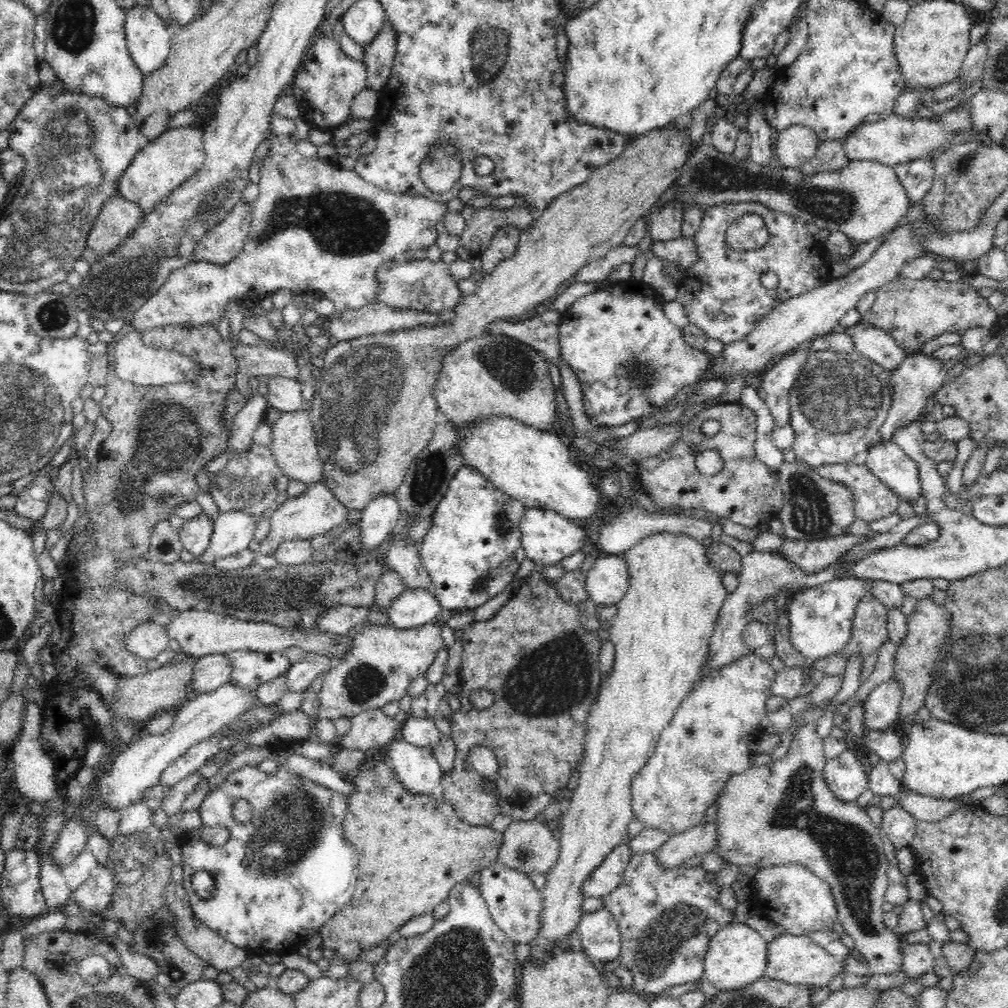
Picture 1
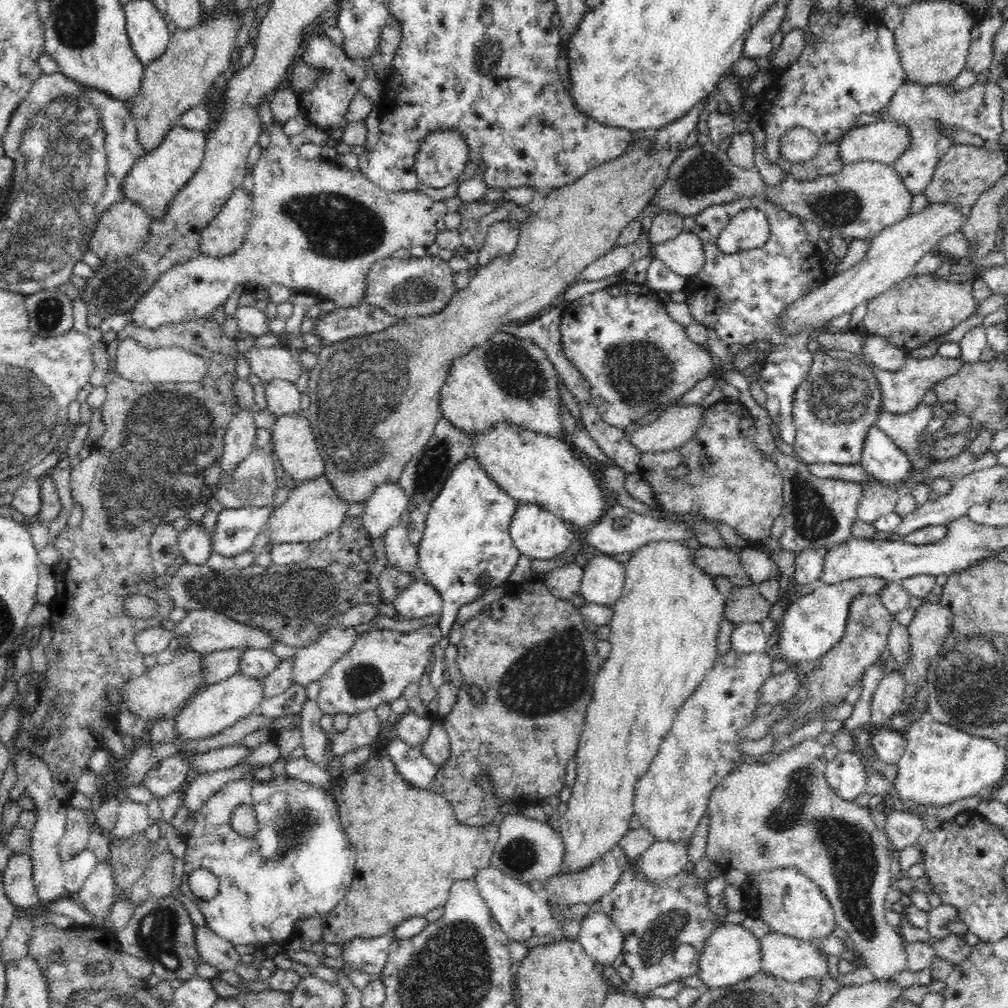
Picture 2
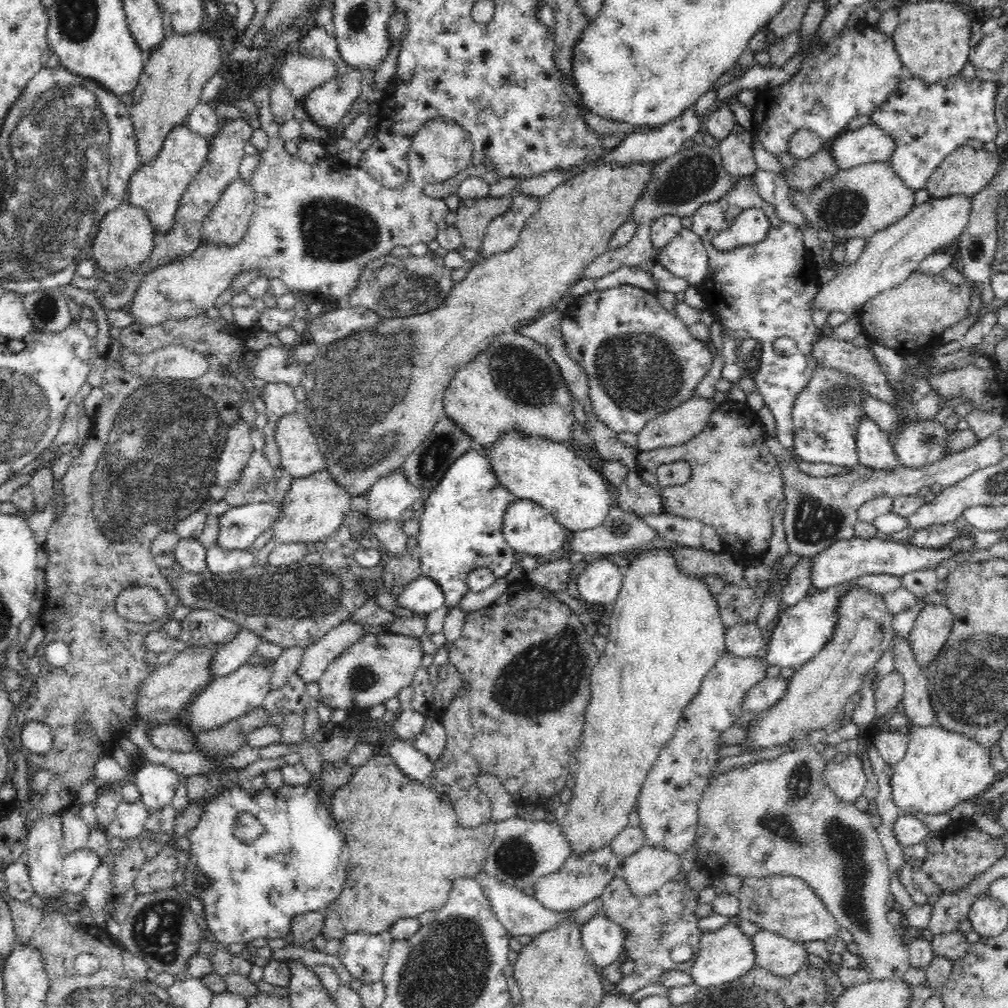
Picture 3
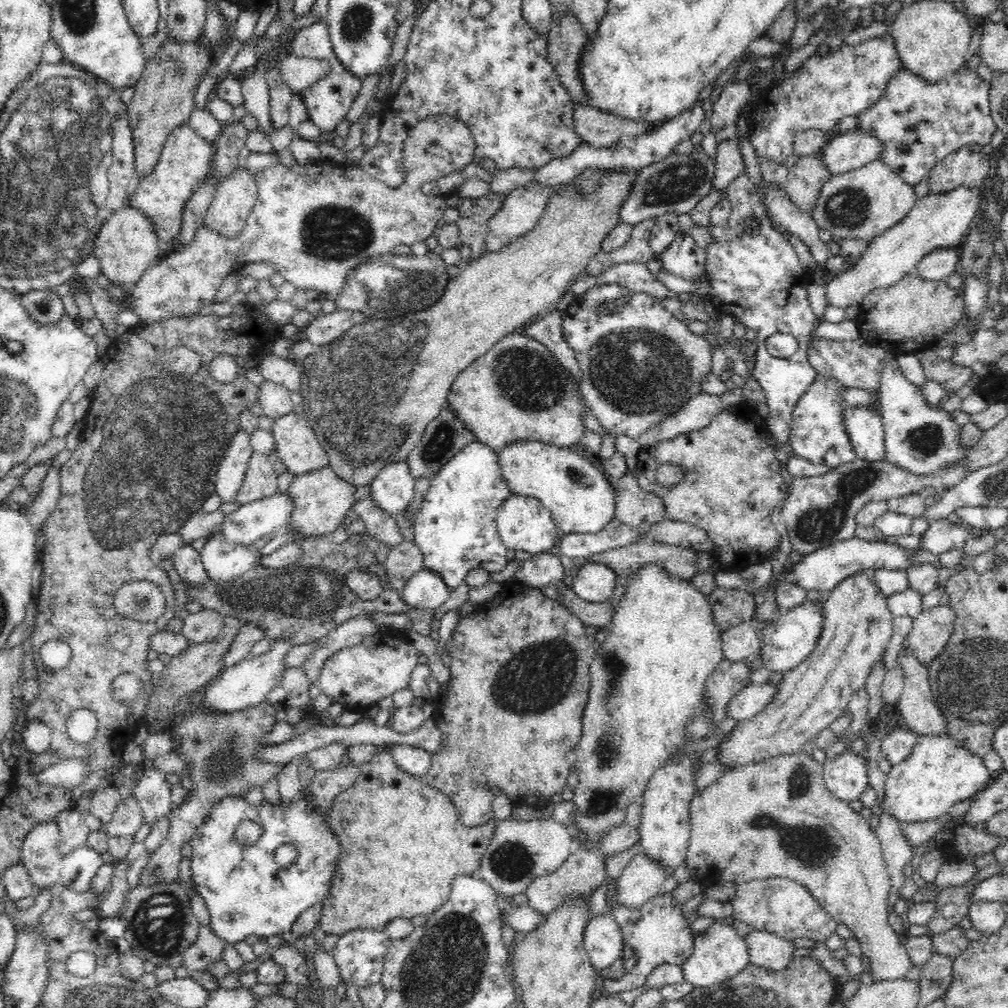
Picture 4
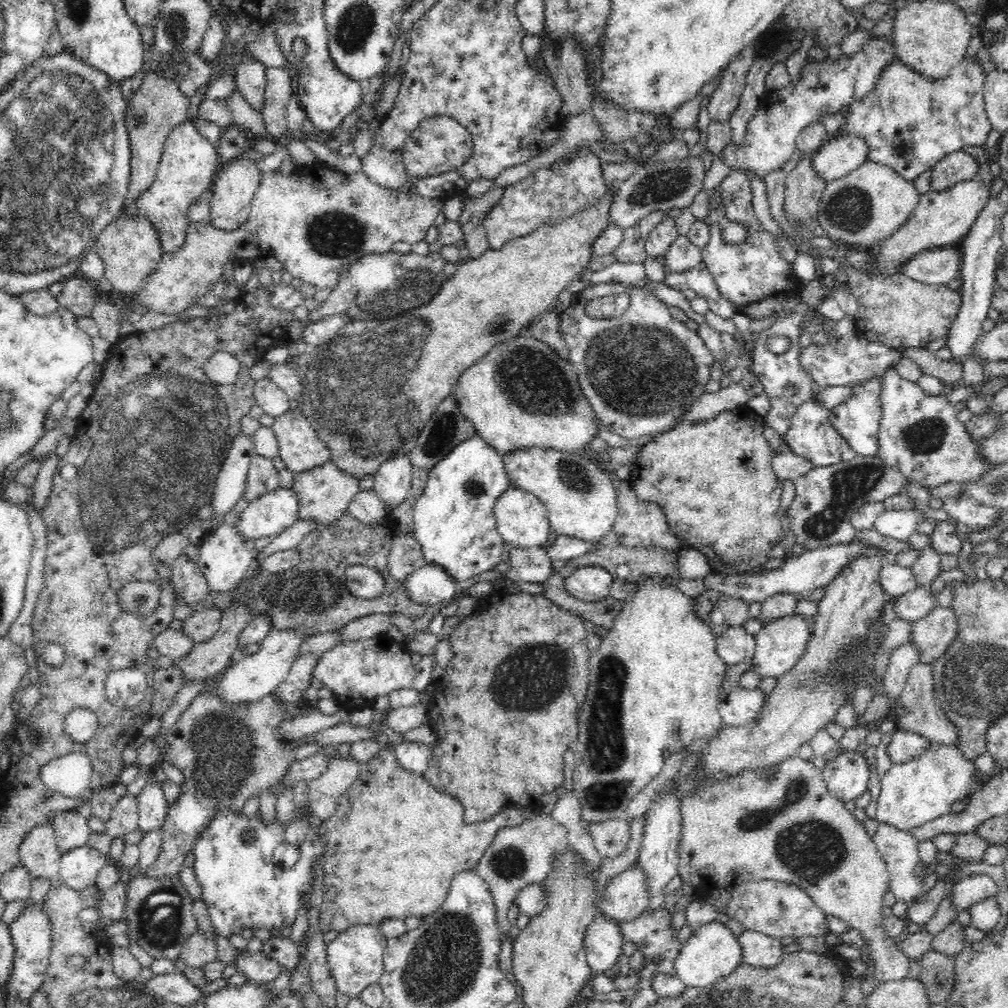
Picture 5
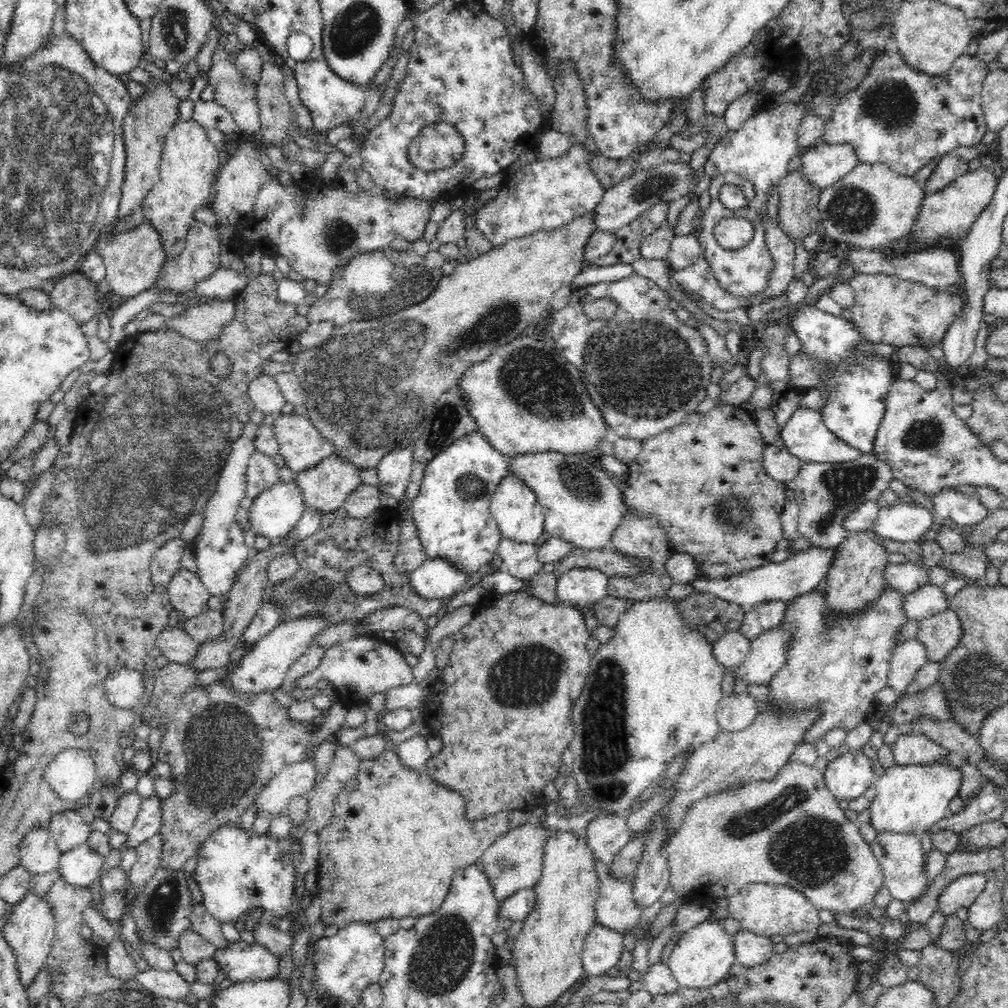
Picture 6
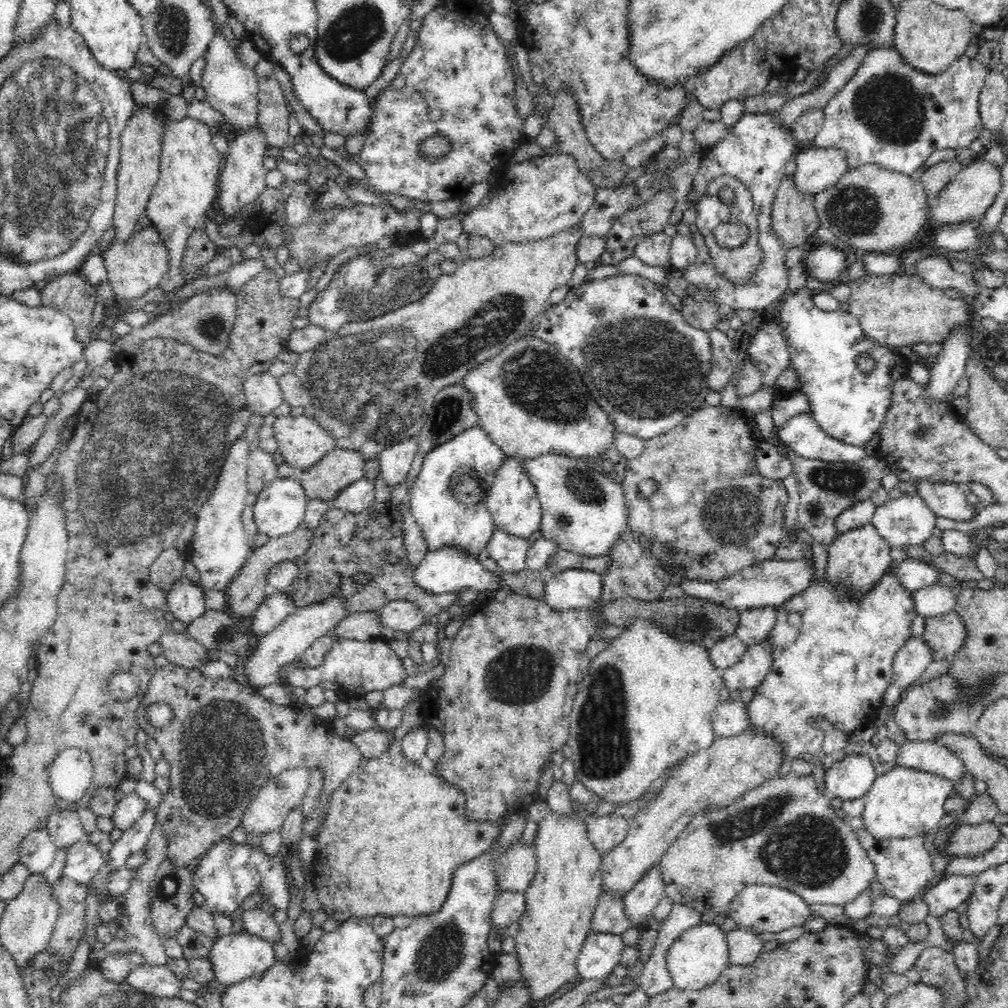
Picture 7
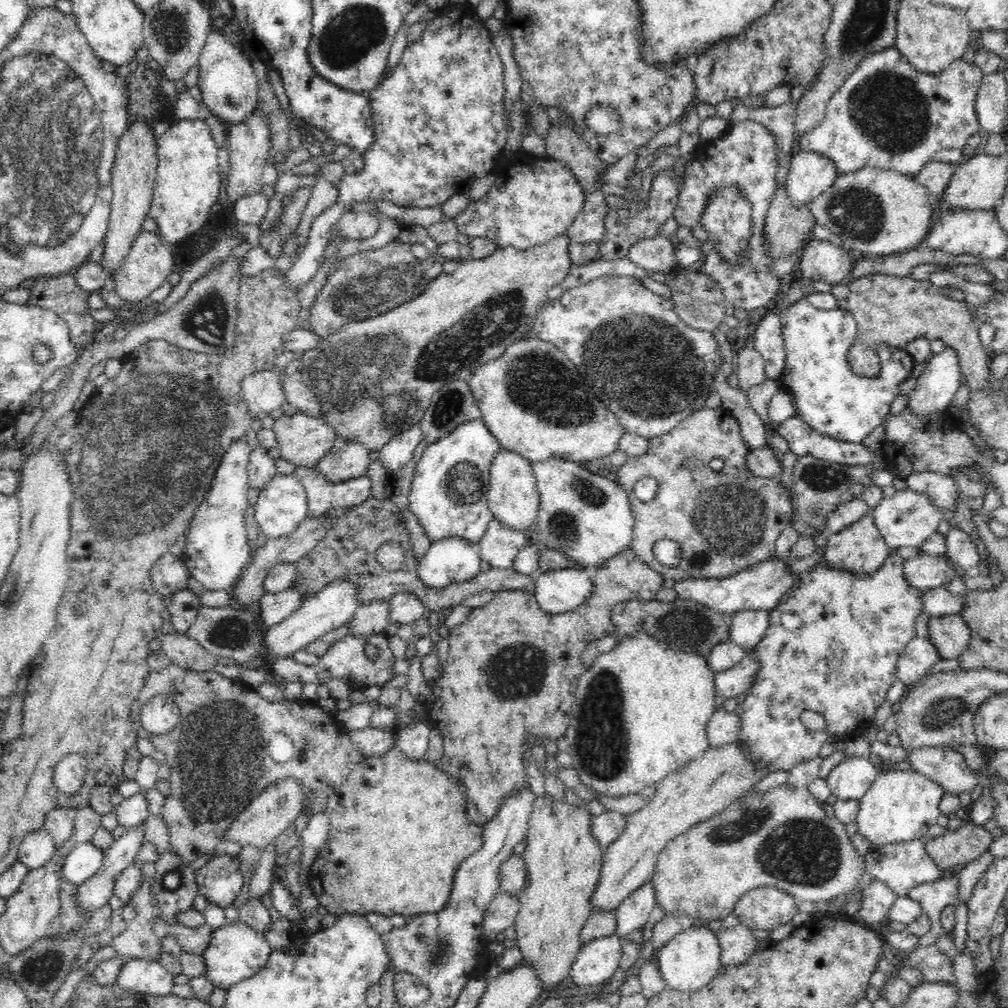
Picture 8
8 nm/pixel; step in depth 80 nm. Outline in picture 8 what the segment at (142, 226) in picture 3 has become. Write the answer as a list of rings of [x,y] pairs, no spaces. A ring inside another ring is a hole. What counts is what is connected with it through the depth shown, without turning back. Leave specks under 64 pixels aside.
[[[142,233],[134,242],[128,257],[114,272],[114,288],[122,300],[140,302],[150,296],[157,288],[168,280],[168,276],[174,272],[174,251],[164,244],[161,236],[154,233]]]

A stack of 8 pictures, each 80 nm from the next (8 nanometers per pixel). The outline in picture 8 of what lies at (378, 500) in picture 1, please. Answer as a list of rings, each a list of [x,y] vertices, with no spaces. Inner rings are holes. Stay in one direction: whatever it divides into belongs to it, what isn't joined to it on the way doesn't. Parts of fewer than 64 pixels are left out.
[[[421,423],[406,424],[395,437],[392,437],[380,450],[380,460],[387,474],[396,473],[412,460],[415,448],[423,439]]]

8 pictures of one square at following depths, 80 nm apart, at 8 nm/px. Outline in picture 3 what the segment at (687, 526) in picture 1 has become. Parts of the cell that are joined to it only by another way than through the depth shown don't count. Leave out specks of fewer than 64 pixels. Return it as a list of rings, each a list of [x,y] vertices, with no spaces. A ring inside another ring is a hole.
[[[619,506],[612,507],[604,522],[590,530],[574,532],[572,539],[566,542],[565,548],[570,553],[580,552],[588,559],[602,557],[606,554],[618,554],[618,552],[628,552],[635,549],[646,548],[647,546],[665,544],[659,541],[656,530],[648,526],[642,519],[634,516],[631,512],[624,512]]]

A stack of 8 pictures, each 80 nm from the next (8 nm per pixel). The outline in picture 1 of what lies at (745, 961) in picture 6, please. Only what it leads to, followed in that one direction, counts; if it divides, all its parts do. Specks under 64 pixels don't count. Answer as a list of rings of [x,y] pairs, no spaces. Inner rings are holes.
[[[784,934],[776,936],[774,940],[767,942],[767,965],[765,968],[766,977],[774,980],[783,980],[788,984],[812,985],[819,988],[827,985],[830,980],[839,972],[843,972],[843,960],[837,960],[826,952],[825,948],[820,948],[809,936],[795,936]]]

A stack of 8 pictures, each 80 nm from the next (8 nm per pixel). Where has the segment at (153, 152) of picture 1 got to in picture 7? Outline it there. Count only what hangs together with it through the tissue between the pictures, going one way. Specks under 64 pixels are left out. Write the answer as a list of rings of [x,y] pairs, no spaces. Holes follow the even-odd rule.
[[[190,117],[180,121],[166,121],[162,137],[160,174],[151,191],[150,201],[145,211],[152,226],[161,235],[161,240],[169,251],[171,260],[169,272],[159,284],[162,292],[172,294],[184,287],[182,261],[190,236],[197,230],[217,200],[219,177],[224,161],[214,147],[211,128]]]

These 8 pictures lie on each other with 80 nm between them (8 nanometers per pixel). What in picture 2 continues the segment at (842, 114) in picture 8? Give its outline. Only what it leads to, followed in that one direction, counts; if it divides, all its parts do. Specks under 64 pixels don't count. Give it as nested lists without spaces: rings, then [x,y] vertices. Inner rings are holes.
[[[906,80],[898,87],[886,111],[880,112],[880,118],[909,128],[911,145],[892,165],[912,197],[922,194],[932,182],[936,164],[940,160],[938,144],[944,138],[944,133],[942,133],[944,126],[971,132],[984,140],[999,140],[1003,131],[1001,108],[1005,93],[1000,85],[988,80],[973,84],[970,88],[955,91],[952,89],[952,81],[945,85],[924,86]],[[938,122],[940,122],[940,128]]]

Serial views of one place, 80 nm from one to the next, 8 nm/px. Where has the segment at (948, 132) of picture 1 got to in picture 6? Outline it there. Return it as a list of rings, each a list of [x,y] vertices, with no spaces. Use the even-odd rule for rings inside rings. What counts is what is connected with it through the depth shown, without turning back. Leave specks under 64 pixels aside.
[[[818,142],[801,156],[802,179],[826,189],[837,184],[846,173],[860,164],[856,151],[850,144]]]

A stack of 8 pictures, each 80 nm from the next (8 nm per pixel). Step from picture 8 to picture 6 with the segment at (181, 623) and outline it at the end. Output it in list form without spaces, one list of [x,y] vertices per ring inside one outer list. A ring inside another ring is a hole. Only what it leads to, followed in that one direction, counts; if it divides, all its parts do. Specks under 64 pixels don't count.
[[[181,567],[167,586],[171,605],[184,618],[192,618],[209,610],[210,592],[197,573]]]

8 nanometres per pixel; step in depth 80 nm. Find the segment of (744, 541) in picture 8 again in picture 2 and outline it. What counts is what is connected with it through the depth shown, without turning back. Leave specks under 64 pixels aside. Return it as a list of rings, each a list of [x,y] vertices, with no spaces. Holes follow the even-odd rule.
[[[724,400],[711,405],[696,430],[696,436],[692,436],[678,448],[668,451],[645,452],[641,454],[639,461],[639,473],[656,493],[658,504],[664,512],[676,514],[692,514],[702,516],[706,520],[719,520],[736,530],[744,540],[747,547],[760,544],[764,538],[773,536],[777,532],[777,517],[783,510],[783,478],[778,469],[775,458],[769,458],[758,452],[756,447],[756,425],[750,411],[740,402]],[[702,458],[710,459],[710,464],[704,466]],[[679,465],[685,465],[690,472],[684,479],[671,479],[666,470],[672,470]]]

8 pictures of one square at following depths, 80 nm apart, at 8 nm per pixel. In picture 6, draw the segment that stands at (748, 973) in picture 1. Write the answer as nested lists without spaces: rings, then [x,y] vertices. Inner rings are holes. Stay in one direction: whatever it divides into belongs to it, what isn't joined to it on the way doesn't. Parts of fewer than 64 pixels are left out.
[[[704,921],[690,928],[678,940],[666,959],[680,987],[708,988],[722,980],[730,967],[736,963],[733,936],[729,936],[722,922]]]

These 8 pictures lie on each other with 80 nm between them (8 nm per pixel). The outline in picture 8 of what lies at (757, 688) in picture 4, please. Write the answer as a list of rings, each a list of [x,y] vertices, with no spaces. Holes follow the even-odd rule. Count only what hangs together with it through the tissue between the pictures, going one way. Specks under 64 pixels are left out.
[[[718,708],[706,726],[706,738],[709,747],[726,746],[737,740],[740,732],[740,719],[736,712],[728,713]]]

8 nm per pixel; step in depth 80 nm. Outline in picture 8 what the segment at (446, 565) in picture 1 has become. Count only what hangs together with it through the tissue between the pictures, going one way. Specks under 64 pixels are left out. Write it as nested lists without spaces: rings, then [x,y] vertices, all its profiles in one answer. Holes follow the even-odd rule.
[[[482,416],[459,424],[445,437],[430,443],[417,462],[411,482],[409,509],[418,517],[418,522],[424,527],[430,540],[437,541],[446,537],[464,538],[478,548],[490,519],[494,518],[487,505],[490,467],[494,456],[498,454],[500,443],[486,427]]]

